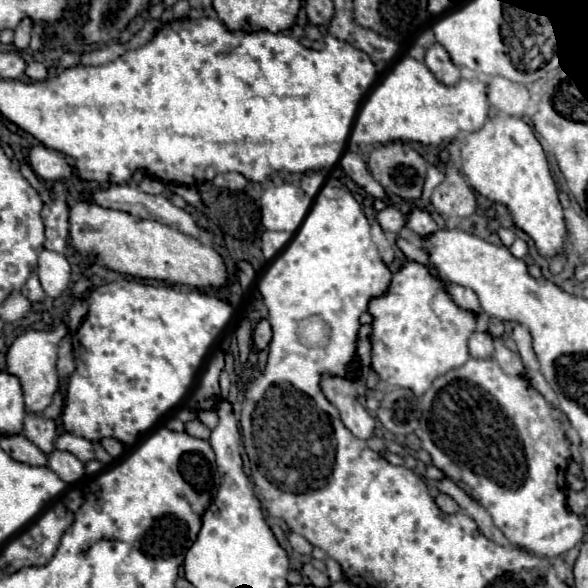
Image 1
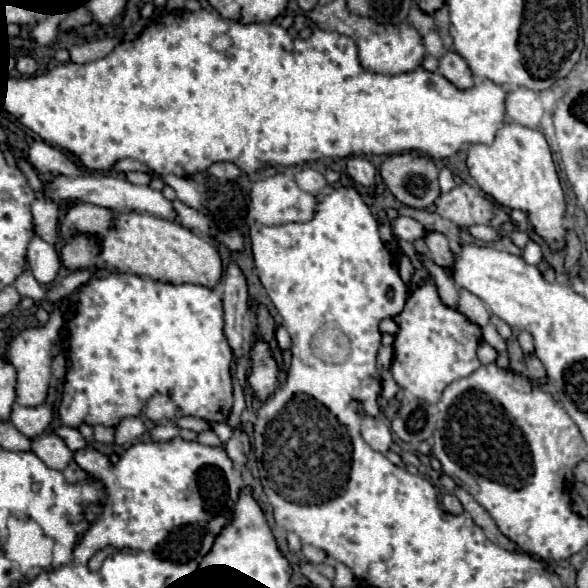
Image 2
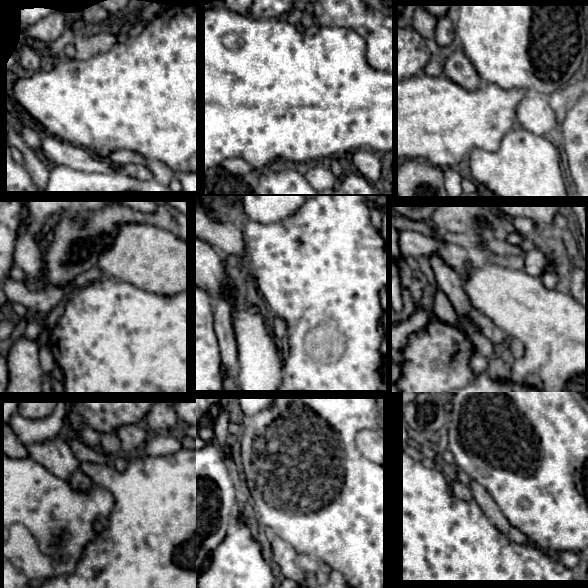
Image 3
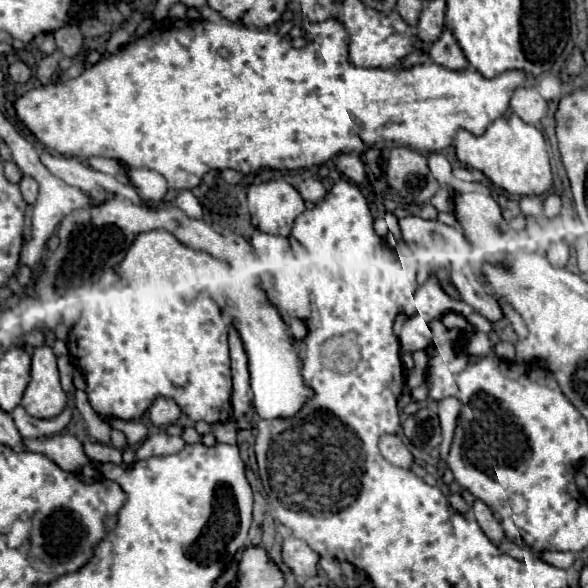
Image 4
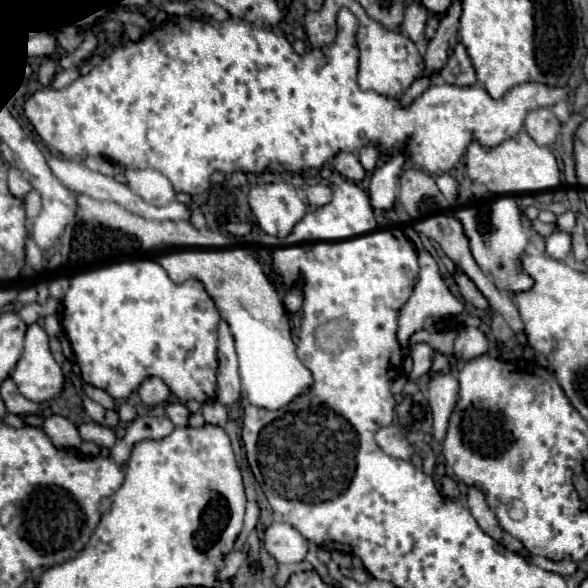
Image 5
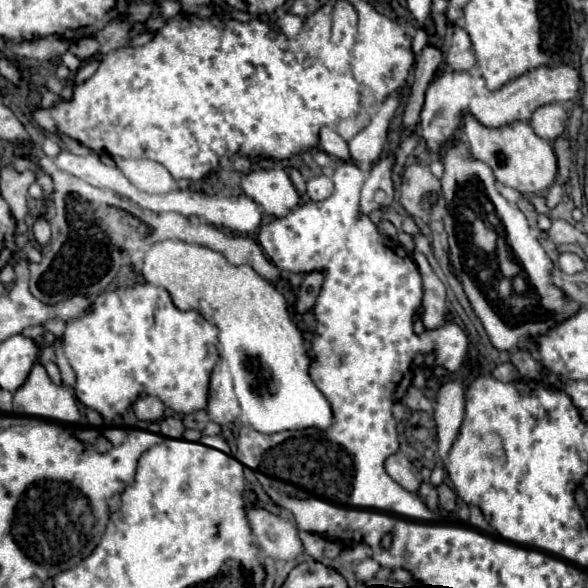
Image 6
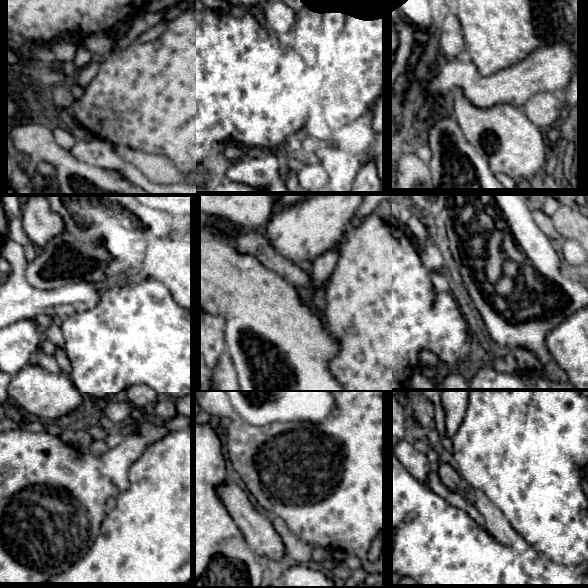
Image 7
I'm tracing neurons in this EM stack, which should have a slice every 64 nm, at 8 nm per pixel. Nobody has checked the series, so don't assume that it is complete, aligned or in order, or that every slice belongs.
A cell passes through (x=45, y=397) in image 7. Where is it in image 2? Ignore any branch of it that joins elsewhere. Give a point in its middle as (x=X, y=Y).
(x=30, y=351)

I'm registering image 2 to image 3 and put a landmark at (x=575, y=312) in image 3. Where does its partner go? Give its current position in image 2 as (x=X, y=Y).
(x=579, y=301)

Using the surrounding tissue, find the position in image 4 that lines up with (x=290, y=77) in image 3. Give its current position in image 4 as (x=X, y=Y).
(x=280, y=89)

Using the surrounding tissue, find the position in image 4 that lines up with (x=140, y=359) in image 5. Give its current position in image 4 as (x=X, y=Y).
(x=150, y=379)

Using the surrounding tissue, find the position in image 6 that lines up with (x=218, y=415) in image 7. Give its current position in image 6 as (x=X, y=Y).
(x=227, y=425)

